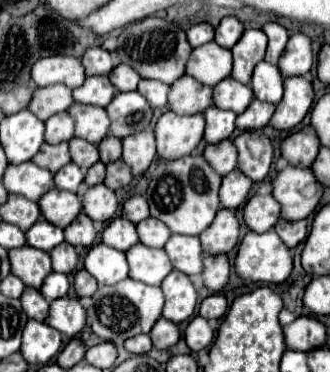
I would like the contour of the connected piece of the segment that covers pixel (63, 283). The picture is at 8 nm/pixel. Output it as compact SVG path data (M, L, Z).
M51 271L51 275L47 275L47 279L43 281L41 293L43 293L43 297L45 297L45 299L51 303L53 299L65 297L65 295L67 295L67 289L69 289L69 281L67 281L67 275Z

